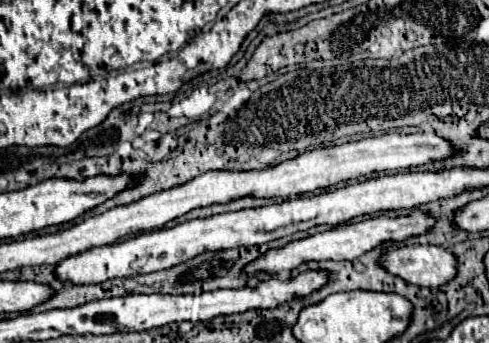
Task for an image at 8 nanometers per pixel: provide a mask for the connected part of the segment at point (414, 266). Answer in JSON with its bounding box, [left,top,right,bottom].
[380,246,458,288]

